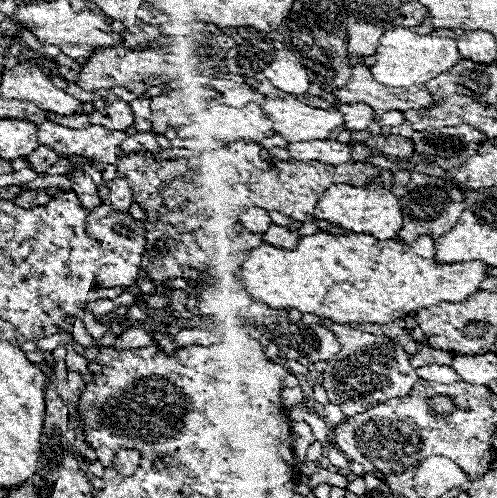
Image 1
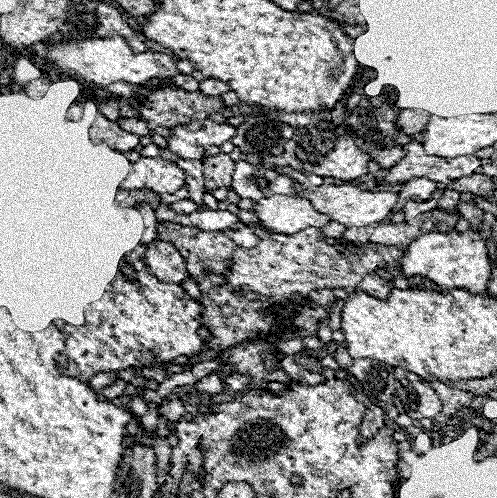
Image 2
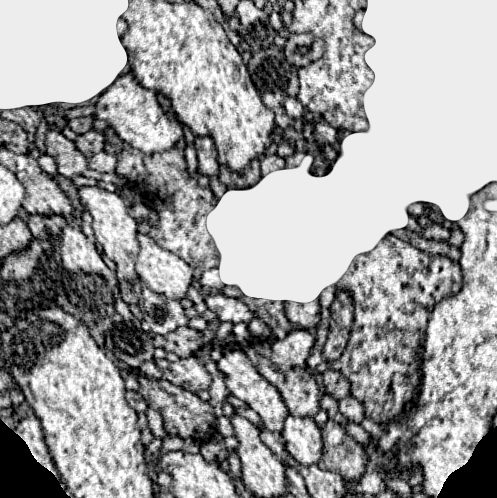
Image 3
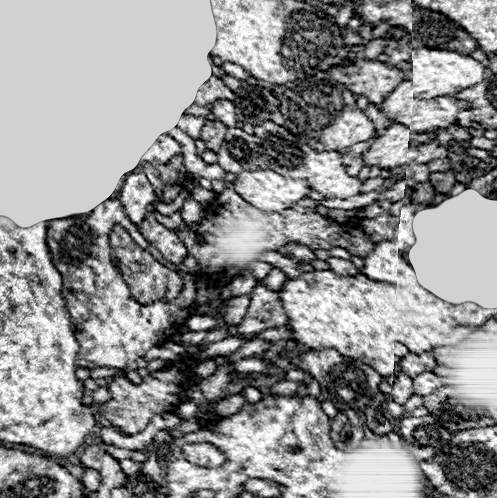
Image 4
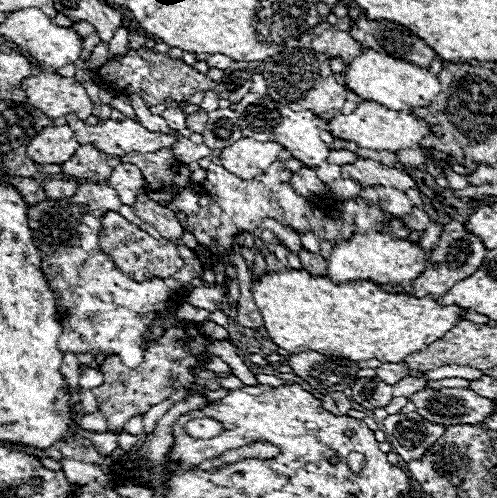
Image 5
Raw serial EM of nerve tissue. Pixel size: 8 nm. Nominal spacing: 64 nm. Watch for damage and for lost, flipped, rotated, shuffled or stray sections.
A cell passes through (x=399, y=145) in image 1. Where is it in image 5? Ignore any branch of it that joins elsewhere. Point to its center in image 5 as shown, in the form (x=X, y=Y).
(x=366, y=172)

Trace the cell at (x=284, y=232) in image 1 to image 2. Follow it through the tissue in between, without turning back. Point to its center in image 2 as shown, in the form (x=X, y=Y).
(x=373, y=284)

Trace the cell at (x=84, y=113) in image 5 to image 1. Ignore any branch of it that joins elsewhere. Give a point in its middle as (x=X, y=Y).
(x=27, y=83)

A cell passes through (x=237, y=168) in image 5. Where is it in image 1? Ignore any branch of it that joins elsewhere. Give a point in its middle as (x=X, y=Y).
(x=226, y=123)

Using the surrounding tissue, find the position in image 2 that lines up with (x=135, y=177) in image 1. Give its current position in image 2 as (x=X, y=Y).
(x=188, y=244)

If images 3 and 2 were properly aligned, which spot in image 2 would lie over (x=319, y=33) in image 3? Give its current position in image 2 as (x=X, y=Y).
(x=368, y=453)

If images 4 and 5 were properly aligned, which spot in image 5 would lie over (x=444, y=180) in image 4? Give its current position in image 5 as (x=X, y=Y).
(x=422, y=217)

